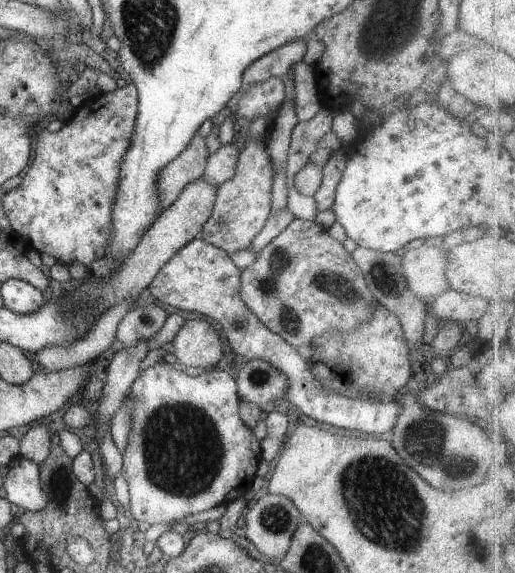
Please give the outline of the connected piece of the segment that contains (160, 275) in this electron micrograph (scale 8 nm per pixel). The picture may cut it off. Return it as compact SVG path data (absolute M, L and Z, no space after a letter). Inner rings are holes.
M197 236L182 247L175 261L163 265L147 288L153 299L161 301L163 305L195 311L203 317L211 317L213 321L217 321L225 332L227 339L225 348L241 355L246 362L261 360L278 369L286 377L284 399L288 401L290 407L298 407L303 415L327 425L363 432L365 435L381 433L387 436L402 407L393 399L371 401L348 398L324 388L293 346L287 344L280 335L269 331L241 301L239 282L240 271L231 262L228 253L205 243Z

